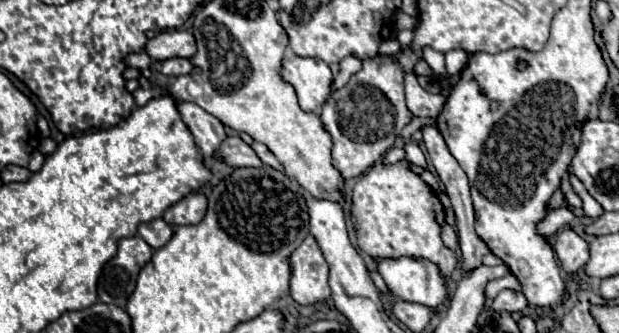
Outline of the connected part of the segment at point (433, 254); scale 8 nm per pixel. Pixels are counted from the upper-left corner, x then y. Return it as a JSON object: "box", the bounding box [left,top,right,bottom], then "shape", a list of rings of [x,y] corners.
{"box":[351,161,457,277],"shape":[[[407,161],[385,167],[375,163],[353,187],[351,223],[359,249],[371,257],[421,257],[433,261],[443,277],[457,267],[457,255],[441,241],[443,205],[433,189],[409,169]]]}

